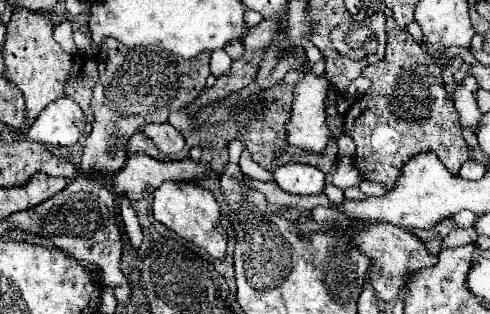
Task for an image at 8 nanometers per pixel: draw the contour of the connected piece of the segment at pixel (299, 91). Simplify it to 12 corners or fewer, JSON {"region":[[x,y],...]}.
{"region":[[307,63],[293,89],[287,143],[323,153],[327,125],[325,75]]}

